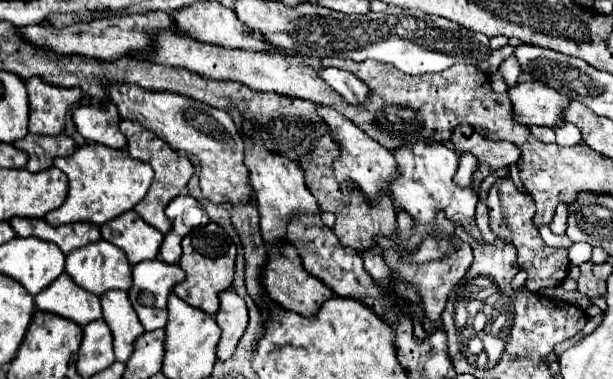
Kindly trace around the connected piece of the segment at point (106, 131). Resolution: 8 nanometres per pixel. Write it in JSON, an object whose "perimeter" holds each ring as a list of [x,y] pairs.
{"perimeter":[[[94,104],[94,106],[80,106],[72,114],[78,132],[88,142],[98,142],[108,148],[126,150],[126,136],[120,132],[120,116],[114,104]]]}

